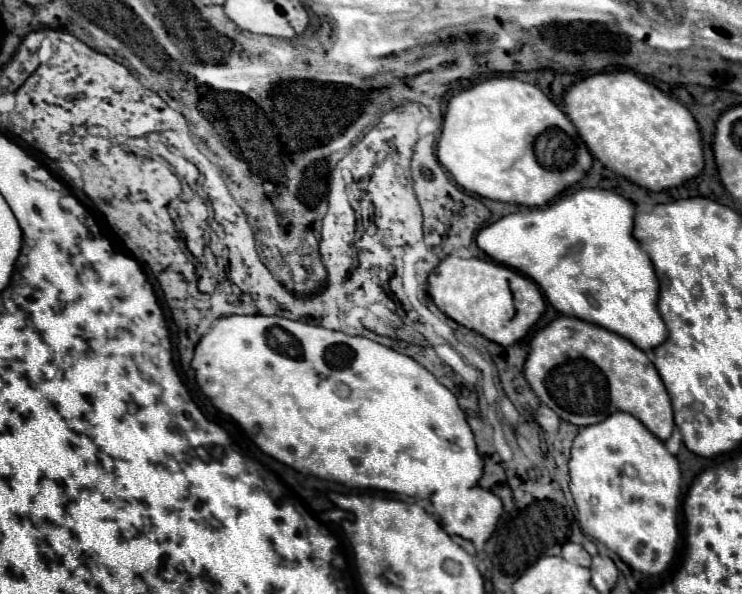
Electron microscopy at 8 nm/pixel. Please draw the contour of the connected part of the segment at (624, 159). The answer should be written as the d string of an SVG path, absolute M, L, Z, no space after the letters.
M599 72L565 92L565 112L593 158L653 192L681 186L703 170L701 132L689 110L633 72Z

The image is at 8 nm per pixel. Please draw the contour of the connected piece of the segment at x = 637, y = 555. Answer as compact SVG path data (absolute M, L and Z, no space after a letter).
M625 412L585 426L571 448L571 496L579 510L581 532L603 542L625 564L643 574L661 574L677 546L677 506L681 492L679 462L665 444Z

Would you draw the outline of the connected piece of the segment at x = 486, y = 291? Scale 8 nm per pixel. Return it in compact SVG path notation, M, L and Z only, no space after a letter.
M445 258L435 274L429 274L429 294L435 306L451 320L499 346L511 346L525 338L545 310L543 294L533 280L507 266L479 258Z

